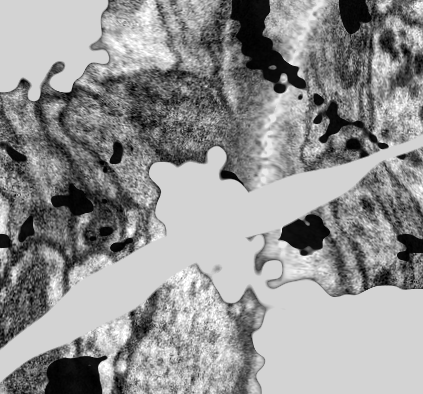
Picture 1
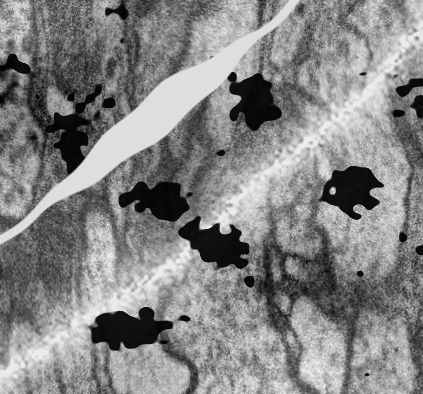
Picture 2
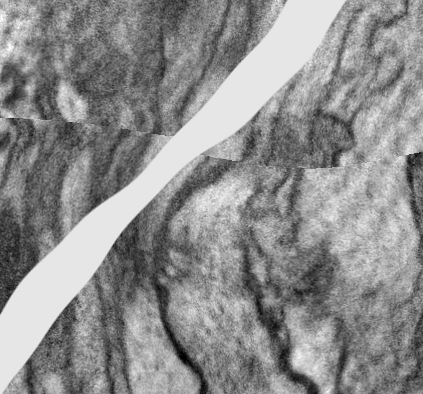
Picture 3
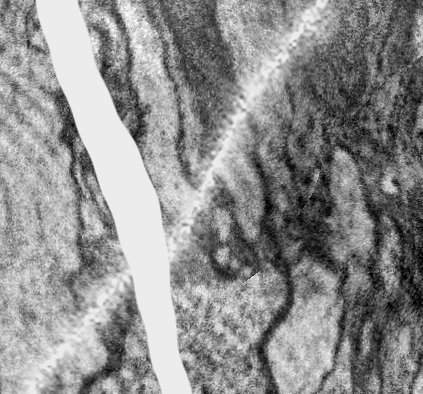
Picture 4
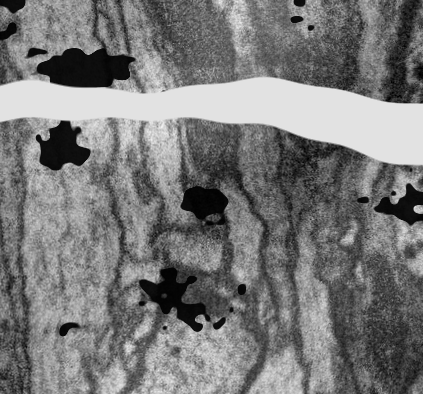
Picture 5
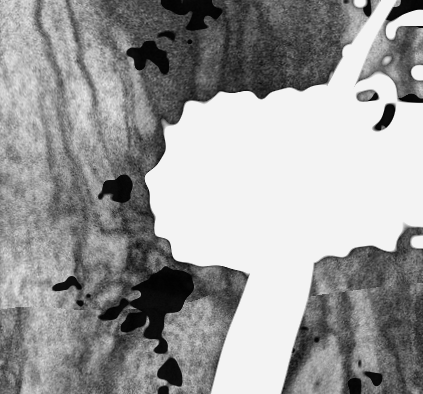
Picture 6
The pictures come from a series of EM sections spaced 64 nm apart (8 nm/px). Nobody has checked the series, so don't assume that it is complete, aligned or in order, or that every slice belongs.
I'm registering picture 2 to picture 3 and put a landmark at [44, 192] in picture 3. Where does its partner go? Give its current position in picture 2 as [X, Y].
[92, 196]

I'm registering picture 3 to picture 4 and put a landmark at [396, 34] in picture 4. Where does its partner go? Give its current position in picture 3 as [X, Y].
[45, 28]

